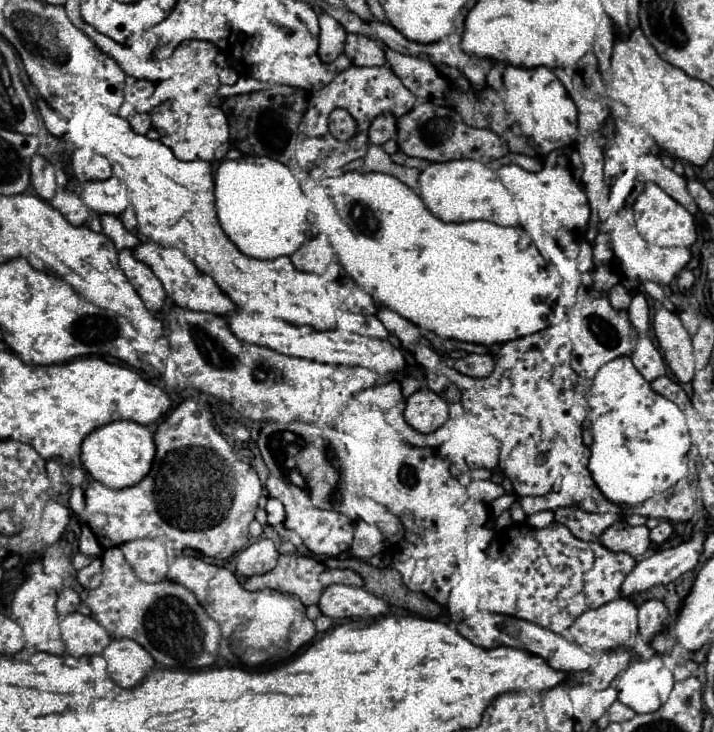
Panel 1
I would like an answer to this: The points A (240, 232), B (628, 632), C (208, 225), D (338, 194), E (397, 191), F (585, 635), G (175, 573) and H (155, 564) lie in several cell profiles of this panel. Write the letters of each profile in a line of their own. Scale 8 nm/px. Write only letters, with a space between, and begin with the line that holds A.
A
B F
C
D E
G
H

